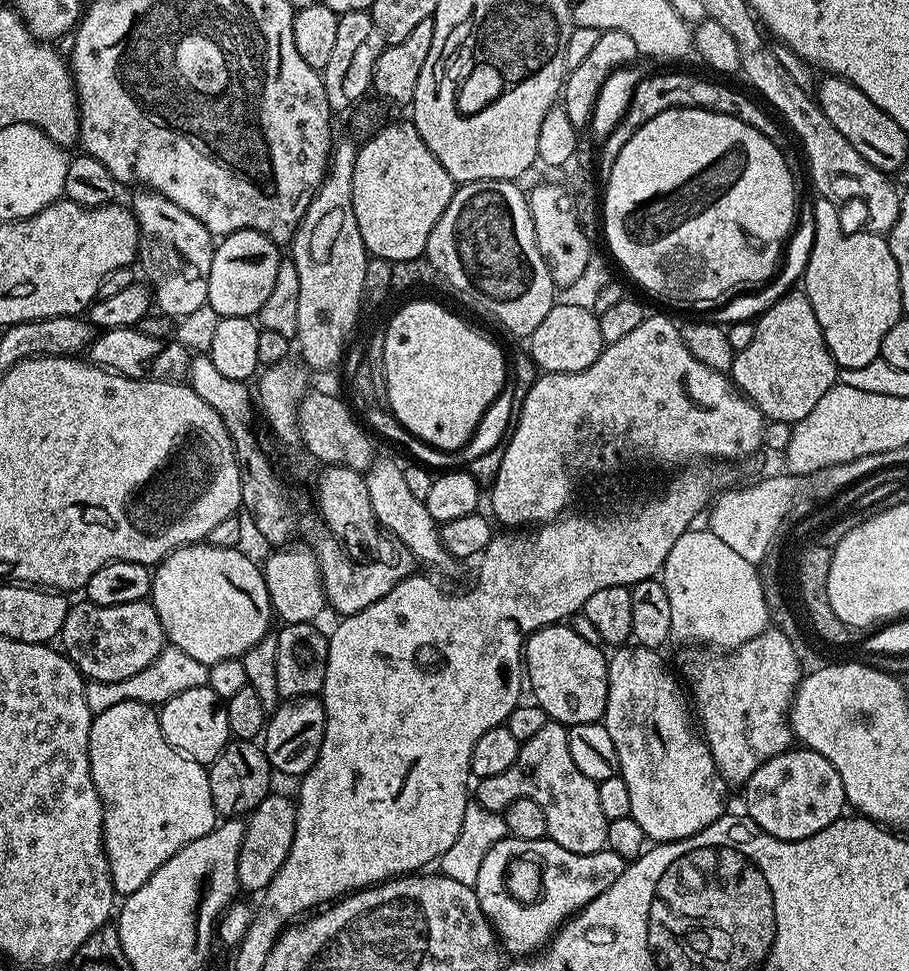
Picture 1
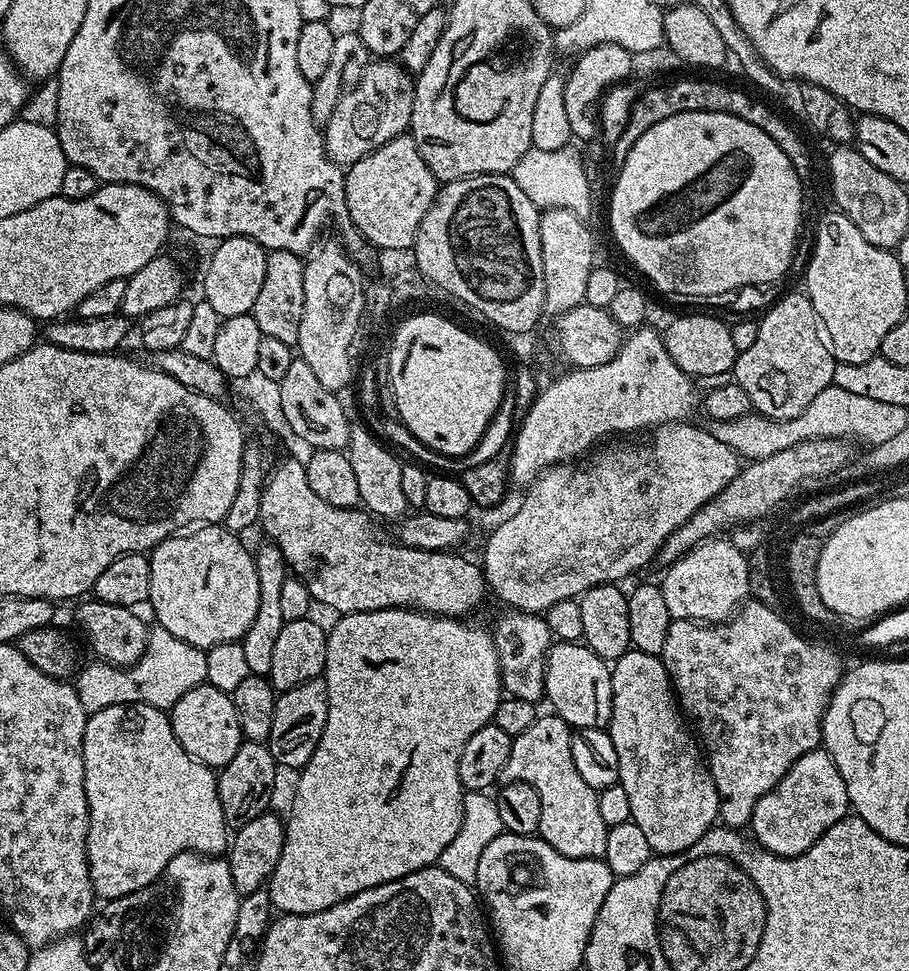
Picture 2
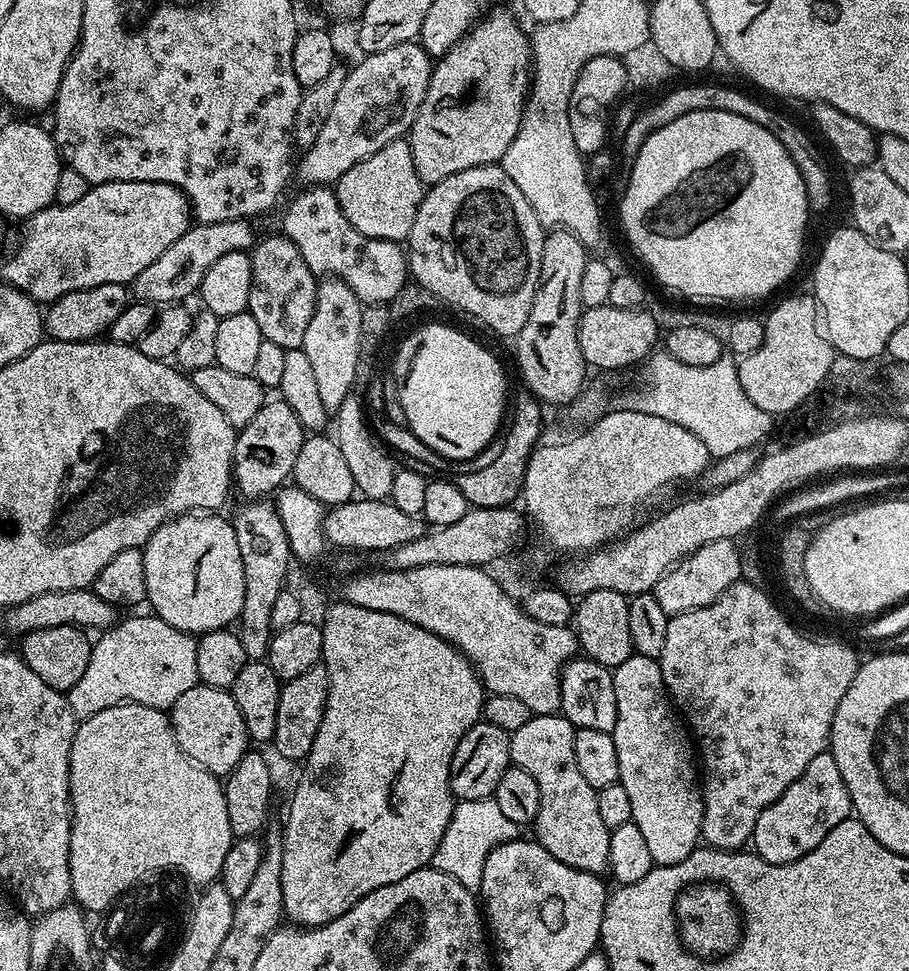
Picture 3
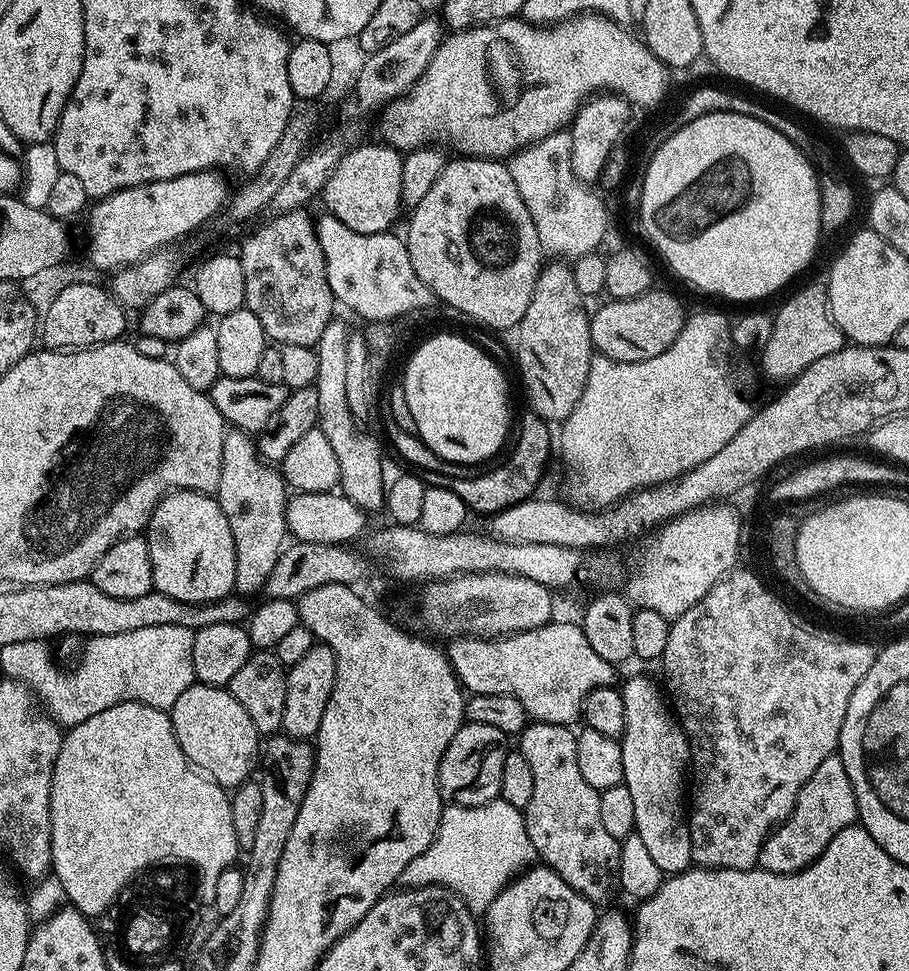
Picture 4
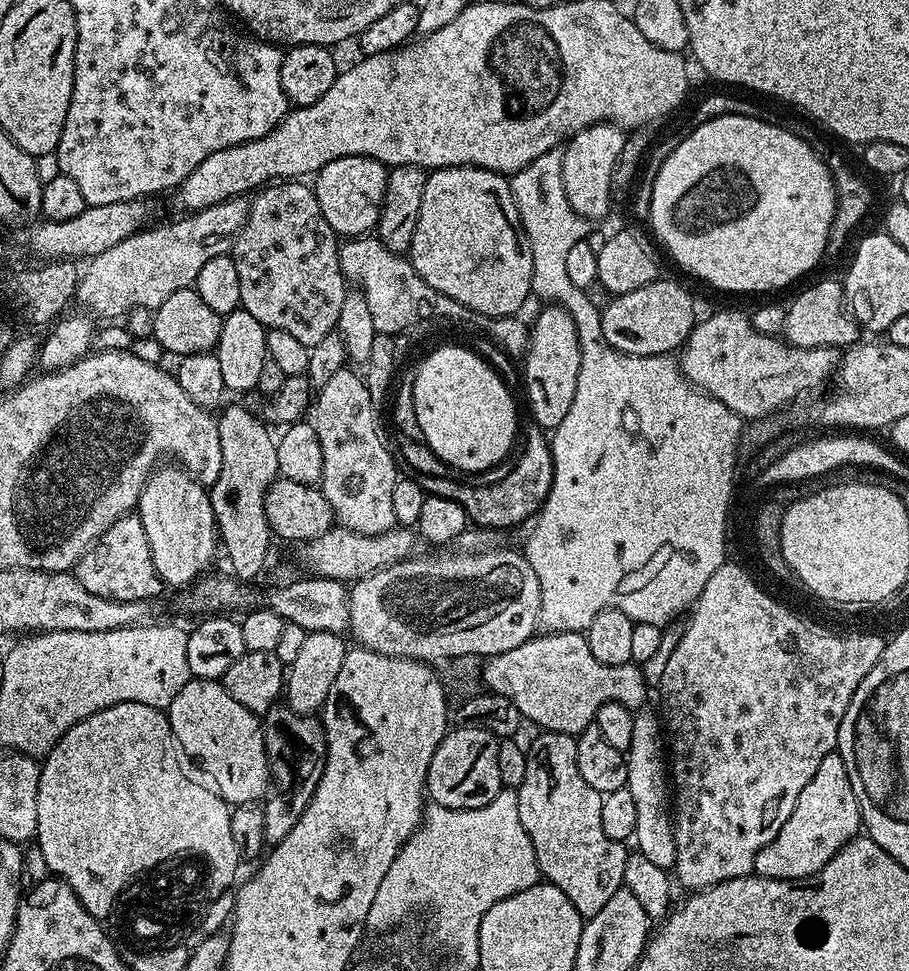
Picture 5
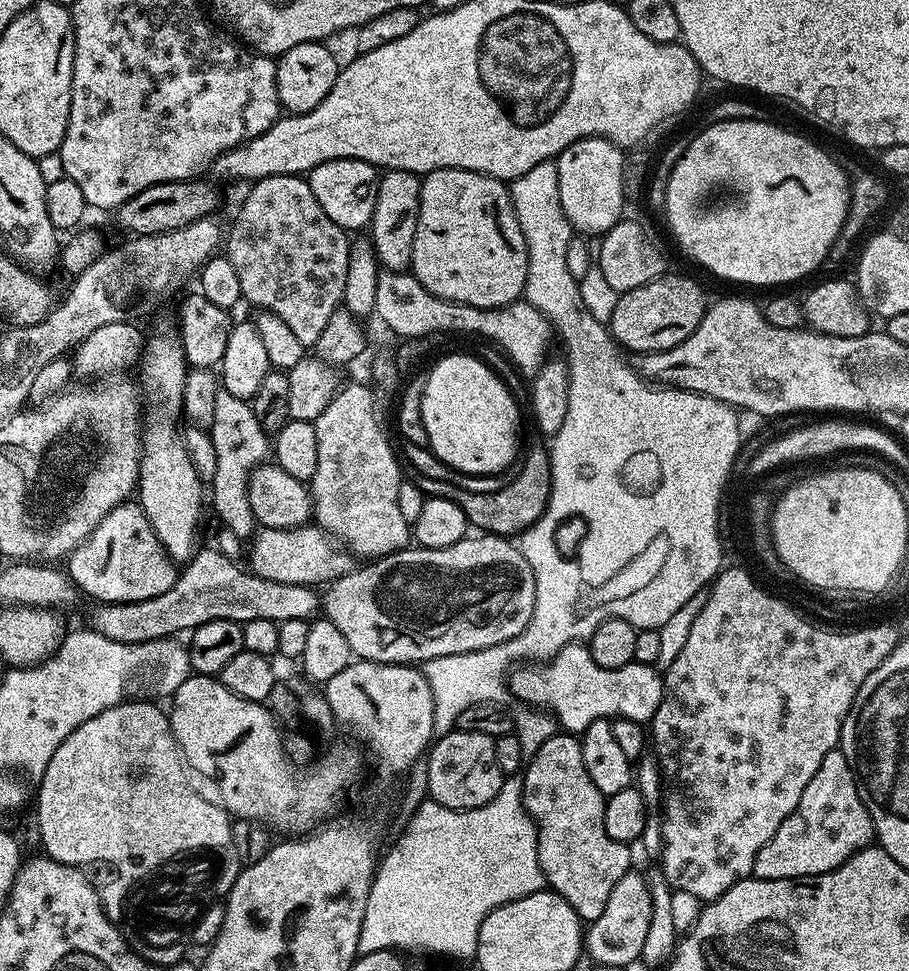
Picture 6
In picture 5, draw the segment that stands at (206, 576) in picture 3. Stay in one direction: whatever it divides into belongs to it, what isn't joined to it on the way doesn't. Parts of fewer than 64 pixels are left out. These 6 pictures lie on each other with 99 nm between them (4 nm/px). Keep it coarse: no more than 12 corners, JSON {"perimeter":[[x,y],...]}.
{"perimeter":[[160,466],[138,515],[161,585],[187,589],[218,556],[209,489]]}

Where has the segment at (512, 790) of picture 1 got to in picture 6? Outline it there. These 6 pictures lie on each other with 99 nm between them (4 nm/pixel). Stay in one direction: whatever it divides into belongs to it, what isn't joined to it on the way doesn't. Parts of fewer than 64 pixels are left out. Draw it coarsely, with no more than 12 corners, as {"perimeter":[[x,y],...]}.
{"perimeter":[[546,738],[523,769],[547,887],[602,918],[633,849],[579,739]]}

